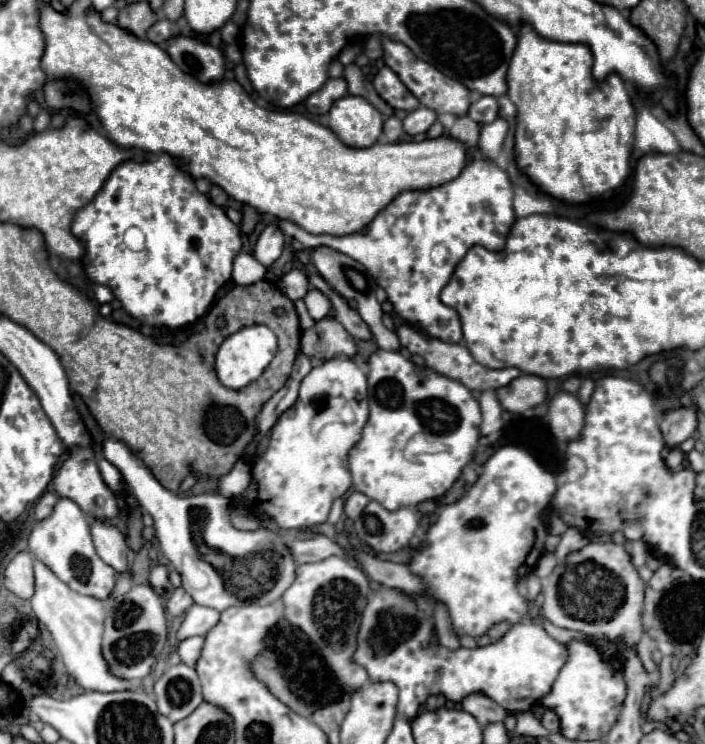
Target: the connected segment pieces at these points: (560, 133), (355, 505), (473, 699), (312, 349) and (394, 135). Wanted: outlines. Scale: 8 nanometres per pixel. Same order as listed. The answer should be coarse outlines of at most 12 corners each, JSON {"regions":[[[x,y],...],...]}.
{"regions":[[[529,25],[509,63],[515,161],[565,203],[631,173],[635,109],[587,45]],[[353,491],[345,501],[345,515],[351,521],[367,507],[369,499]],[[471,693],[461,707],[483,727],[505,721],[507,711],[483,693]],[[335,317],[303,331],[301,349],[317,359],[353,357],[355,339]],[[389,117],[383,125],[383,137],[397,141],[403,135],[403,121]]]}

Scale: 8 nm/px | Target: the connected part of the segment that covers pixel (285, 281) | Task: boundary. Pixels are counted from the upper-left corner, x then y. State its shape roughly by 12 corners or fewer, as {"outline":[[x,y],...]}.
{"outline":[[295,269],[279,281],[281,291],[291,299],[307,295],[307,271]]}

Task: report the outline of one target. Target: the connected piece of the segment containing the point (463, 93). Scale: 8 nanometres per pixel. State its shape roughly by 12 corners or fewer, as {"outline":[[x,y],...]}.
{"outline":[[383,39],[385,65],[423,107],[467,115],[471,91]]}

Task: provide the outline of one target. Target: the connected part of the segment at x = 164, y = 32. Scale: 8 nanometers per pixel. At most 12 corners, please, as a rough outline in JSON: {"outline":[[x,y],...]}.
{"outline":[[159,19],[147,39],[163,45],[171,37],[171,21]]}

